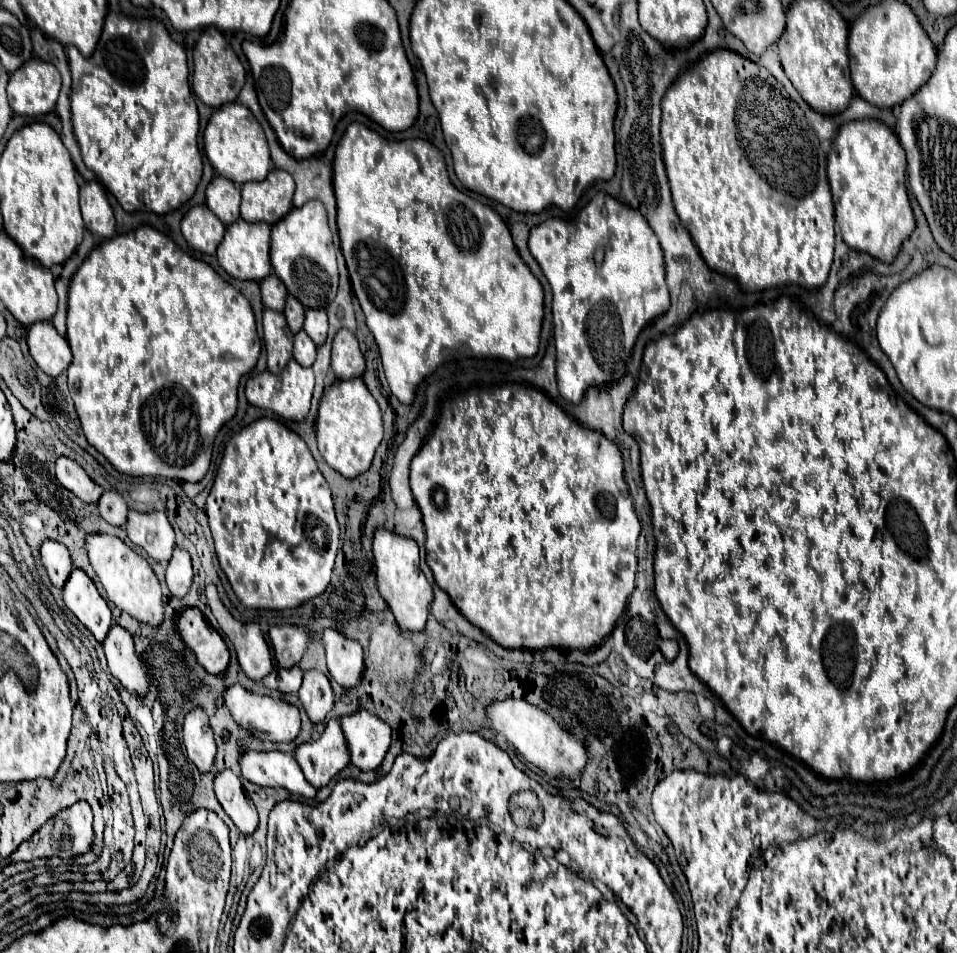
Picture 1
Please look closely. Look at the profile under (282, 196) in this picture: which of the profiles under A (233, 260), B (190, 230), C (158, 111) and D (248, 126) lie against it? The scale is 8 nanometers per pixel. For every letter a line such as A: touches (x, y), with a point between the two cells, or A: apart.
A: touches (255, 221)
B: apart
C: apart
D: touches (257, 180)

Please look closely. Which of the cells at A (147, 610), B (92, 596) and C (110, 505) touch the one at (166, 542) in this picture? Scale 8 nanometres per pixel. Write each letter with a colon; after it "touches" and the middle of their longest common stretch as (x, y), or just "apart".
A: touches (144, 555)
B: apart
C: touches (126, 516)

